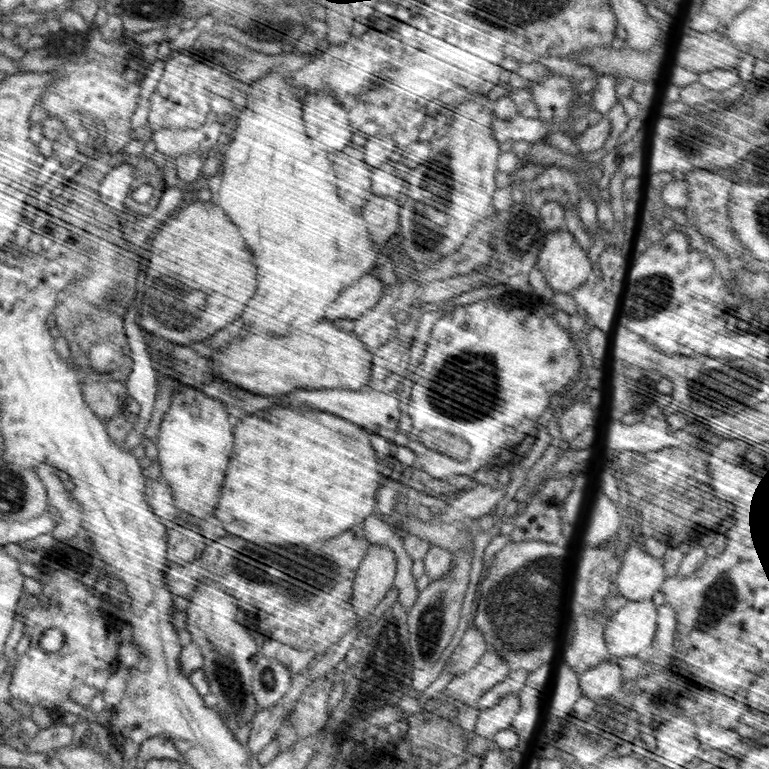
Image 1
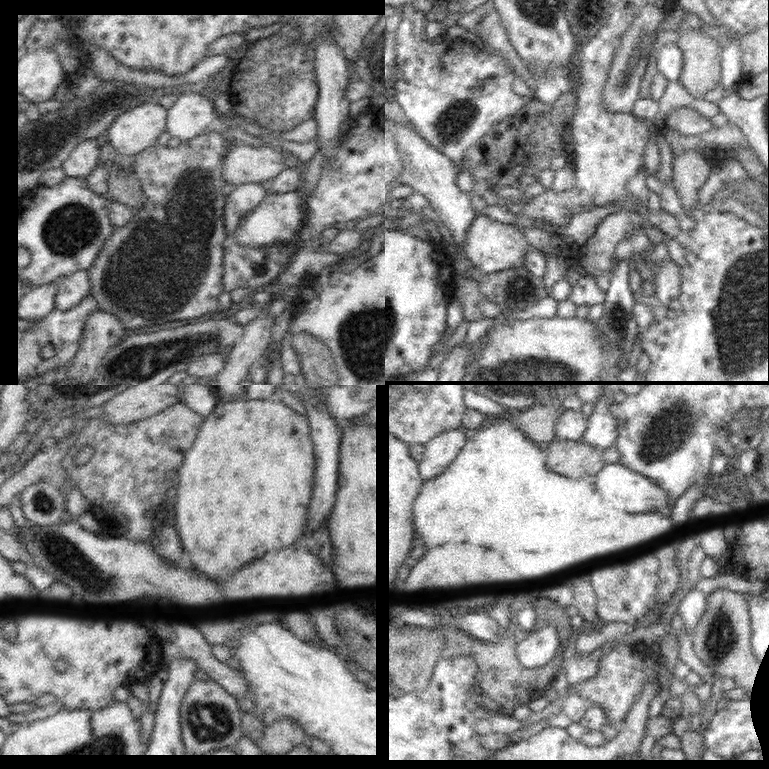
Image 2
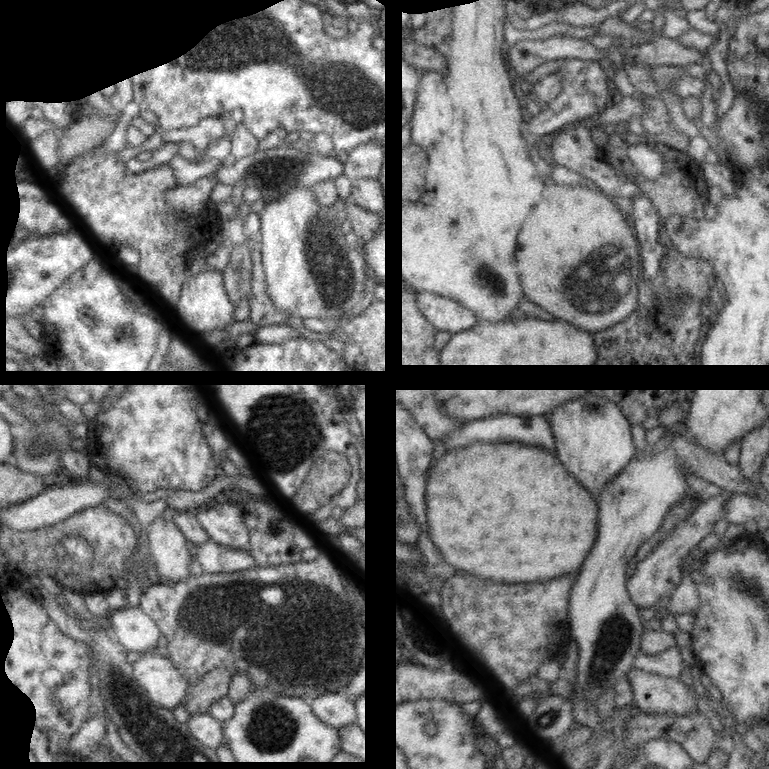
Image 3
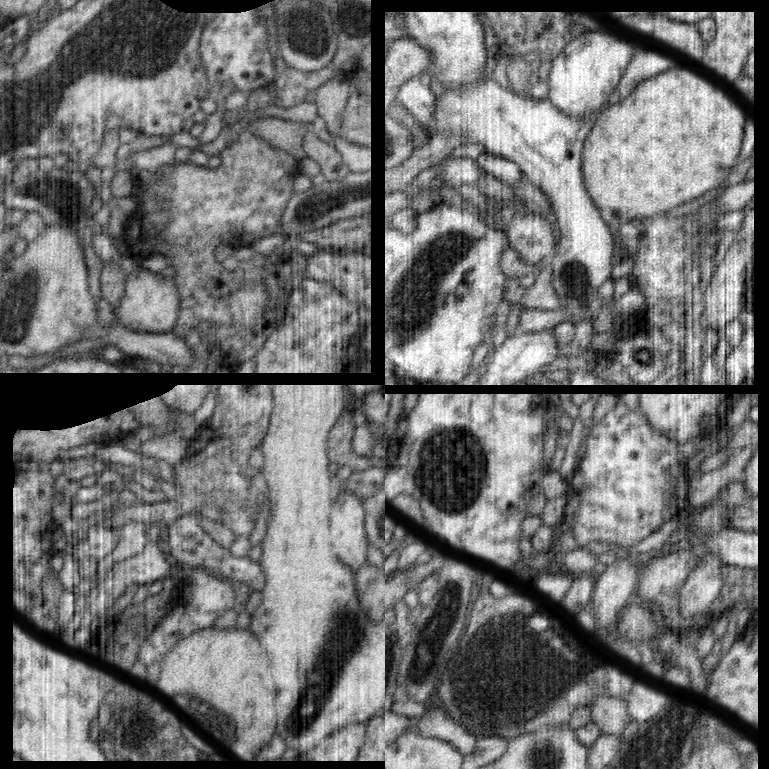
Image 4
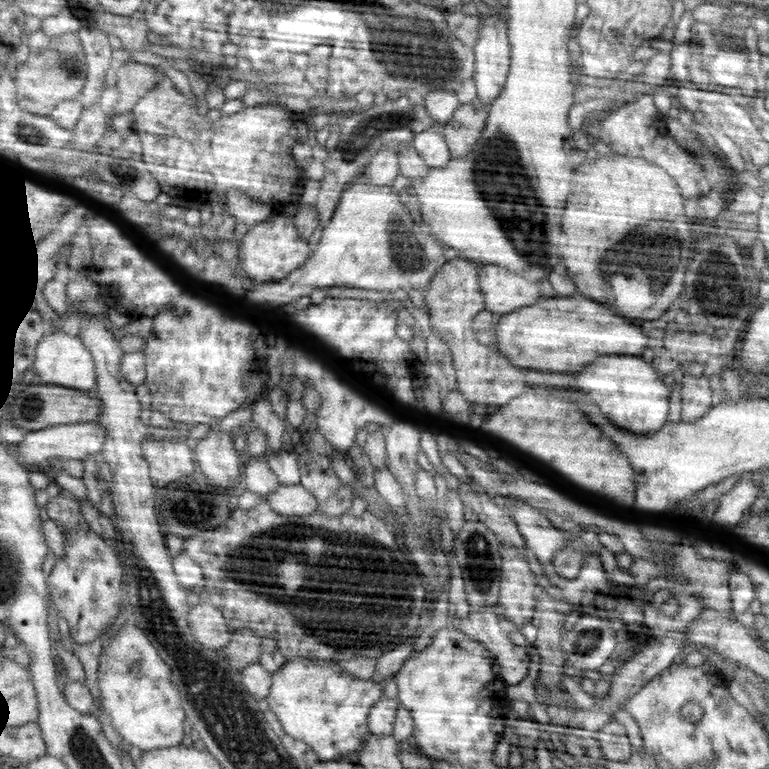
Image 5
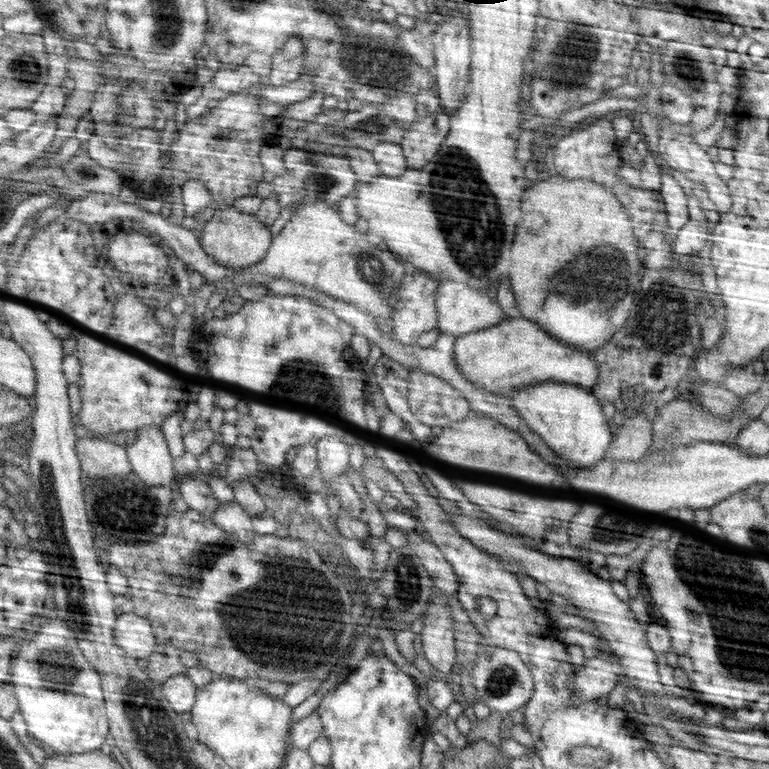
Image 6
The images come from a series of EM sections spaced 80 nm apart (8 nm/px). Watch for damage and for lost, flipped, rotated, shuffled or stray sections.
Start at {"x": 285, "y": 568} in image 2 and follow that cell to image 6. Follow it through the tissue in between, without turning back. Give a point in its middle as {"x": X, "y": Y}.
{"x": 571, "y": 423}

